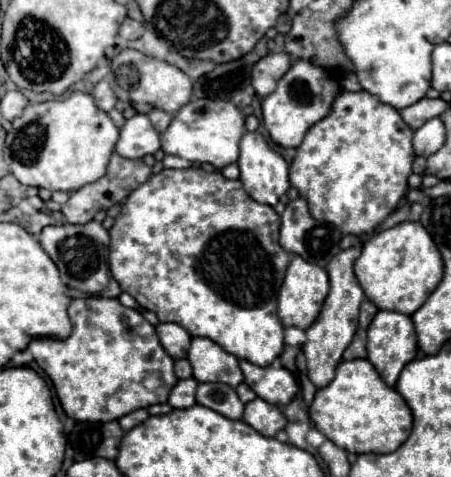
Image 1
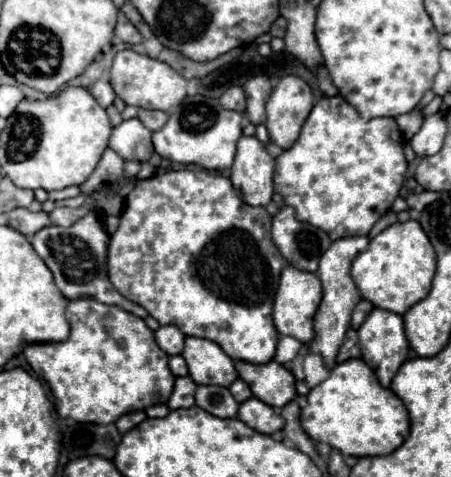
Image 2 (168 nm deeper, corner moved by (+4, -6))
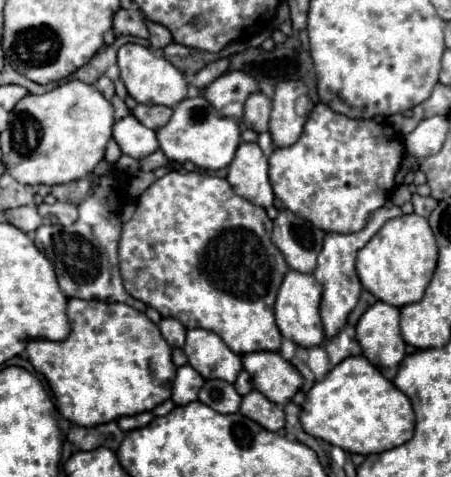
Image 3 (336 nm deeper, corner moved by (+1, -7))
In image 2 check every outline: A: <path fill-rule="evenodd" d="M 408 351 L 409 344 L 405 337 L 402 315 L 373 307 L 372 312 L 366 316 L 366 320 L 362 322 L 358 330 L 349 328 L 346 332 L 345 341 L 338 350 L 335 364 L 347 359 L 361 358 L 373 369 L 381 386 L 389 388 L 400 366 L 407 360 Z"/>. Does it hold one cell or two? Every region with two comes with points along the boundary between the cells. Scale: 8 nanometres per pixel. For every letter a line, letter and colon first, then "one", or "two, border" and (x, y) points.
A: two, border (357, 330), (356, 334), (361, 357)

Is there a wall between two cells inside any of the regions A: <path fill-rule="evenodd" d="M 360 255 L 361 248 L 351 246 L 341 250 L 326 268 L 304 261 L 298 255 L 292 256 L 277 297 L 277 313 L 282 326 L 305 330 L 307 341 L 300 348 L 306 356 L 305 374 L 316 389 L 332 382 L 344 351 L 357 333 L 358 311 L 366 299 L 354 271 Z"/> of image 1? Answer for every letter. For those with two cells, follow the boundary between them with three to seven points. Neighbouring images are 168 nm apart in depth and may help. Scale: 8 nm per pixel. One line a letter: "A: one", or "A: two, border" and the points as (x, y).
A: two, border (325, 268), (328, 277), (328, 292), (317, 316), (304, 329)

